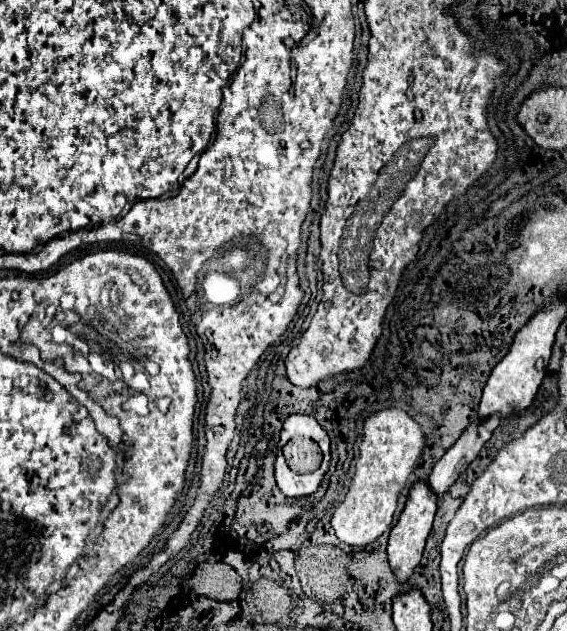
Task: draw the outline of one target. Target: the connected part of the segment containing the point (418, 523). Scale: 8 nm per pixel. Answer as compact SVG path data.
M415 481L413 487L407 493L407 501L405 501L405 509L397 521L397 525L391 529L389 535L389 545L387 545L387 553L389 553L389 563L393 573L397 575L399 581L407 581L413 575L413 569L419 565L421 561L421 553L425 547L425 539L431 533L431 525L433 525L433 517L437 511L437 497L431 491L427 481Z

